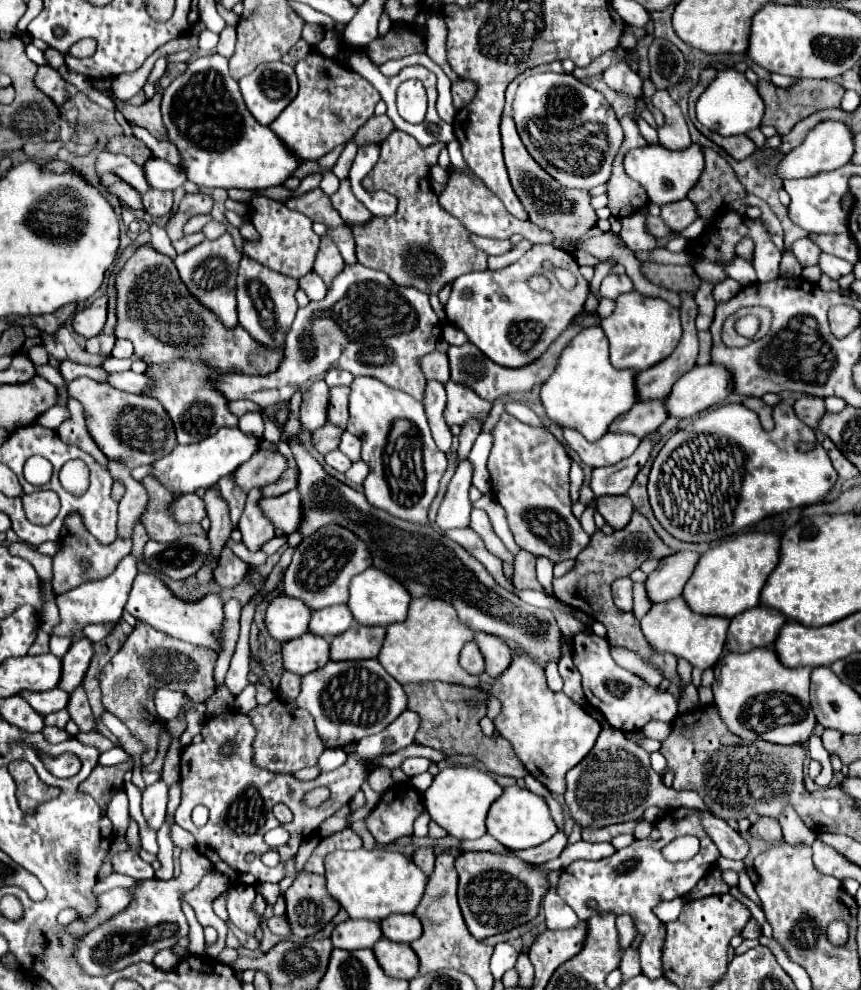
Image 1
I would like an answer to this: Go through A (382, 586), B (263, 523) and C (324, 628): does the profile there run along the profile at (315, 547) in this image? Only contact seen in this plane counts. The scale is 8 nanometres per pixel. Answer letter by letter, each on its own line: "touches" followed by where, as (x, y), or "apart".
A: touches (351, 580)
B: apart
C: touches (329, 605)

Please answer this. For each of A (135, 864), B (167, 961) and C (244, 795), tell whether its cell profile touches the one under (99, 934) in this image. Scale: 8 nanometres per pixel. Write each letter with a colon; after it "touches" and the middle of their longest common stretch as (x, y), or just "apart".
A: touches (146, 879)
B: touches (160, 951)
C: touches (205, 857)

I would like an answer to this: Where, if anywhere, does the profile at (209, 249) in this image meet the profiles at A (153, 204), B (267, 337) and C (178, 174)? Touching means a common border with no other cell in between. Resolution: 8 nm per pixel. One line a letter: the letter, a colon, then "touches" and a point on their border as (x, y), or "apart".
A: apart
B: touches (235, 289)
C: apart

